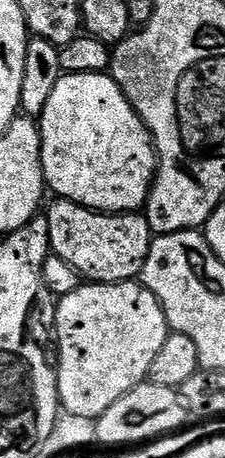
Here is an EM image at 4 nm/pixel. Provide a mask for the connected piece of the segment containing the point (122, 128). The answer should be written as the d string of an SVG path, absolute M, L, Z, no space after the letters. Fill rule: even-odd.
M65 73L56 81L56 89L52 89L52 97L48 100L48 105L44 105L44 113L40 116L40 126L42 128L42 168L46 178L47 188L60 199L67 199L73 203L80 204L93 211L103 213L138 213L145 208L146 199L150 195L150 187L154 184L154 172L158 169L158 152L154 150L154 139L150 136L144 121L136 113L136 109L124 97L120 85L109 73L97 75L96 73L76 73L67 75Z

